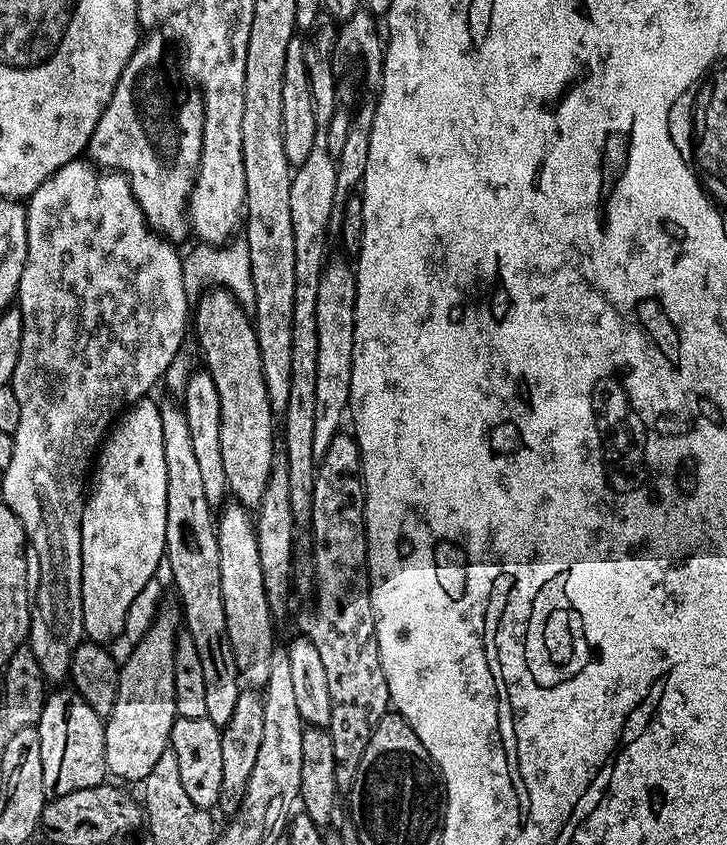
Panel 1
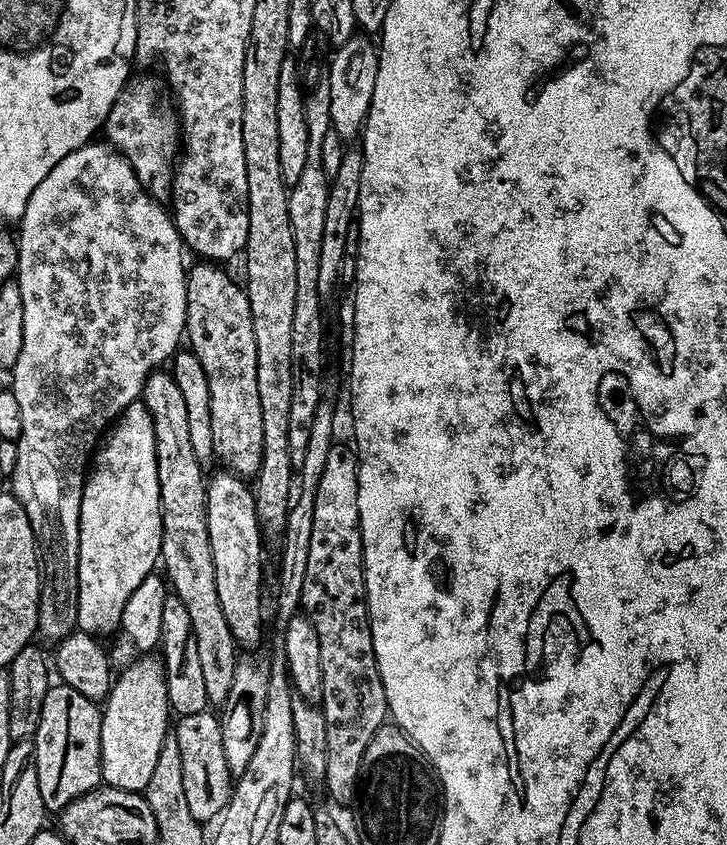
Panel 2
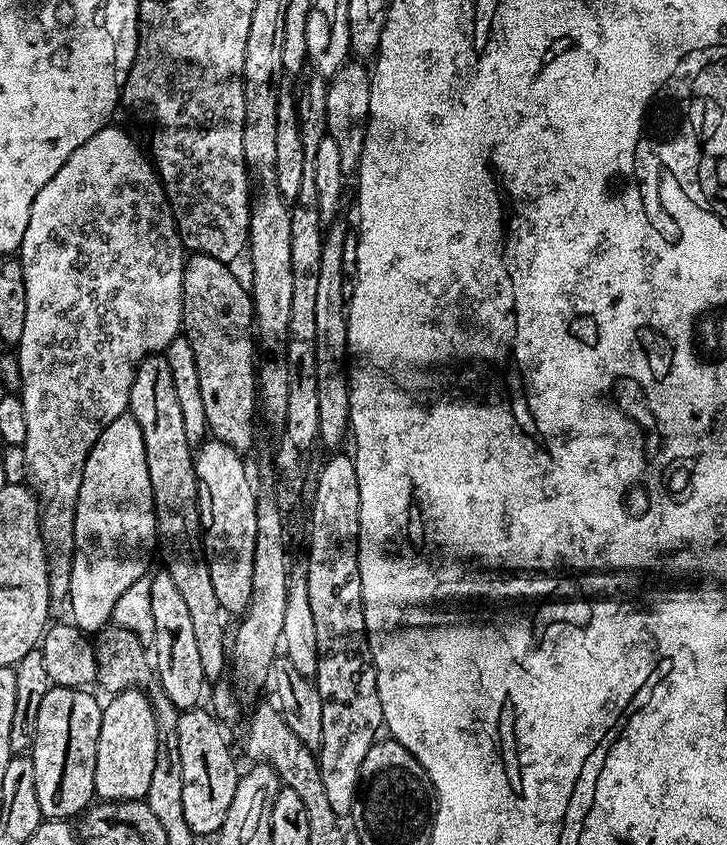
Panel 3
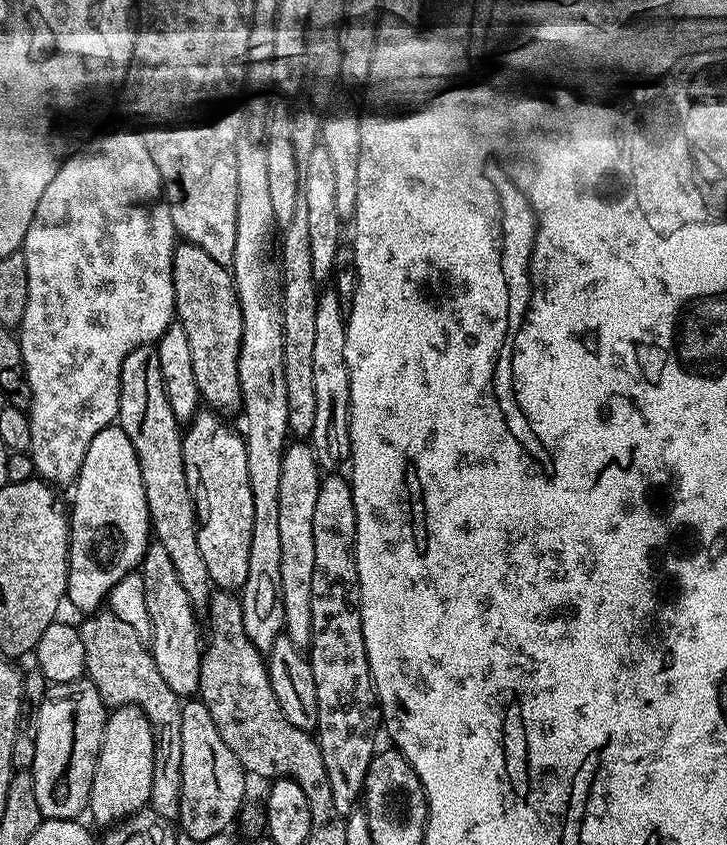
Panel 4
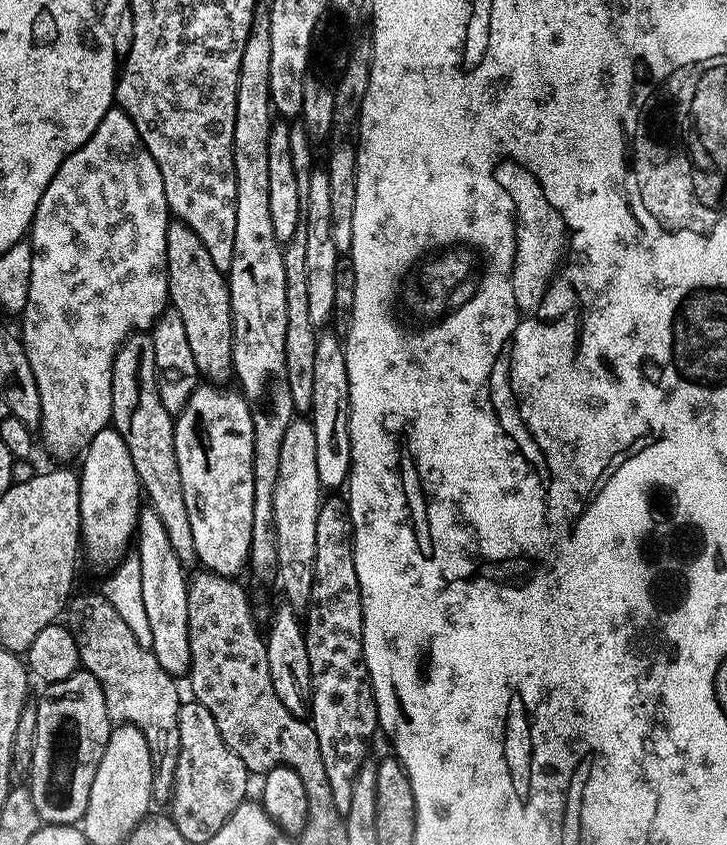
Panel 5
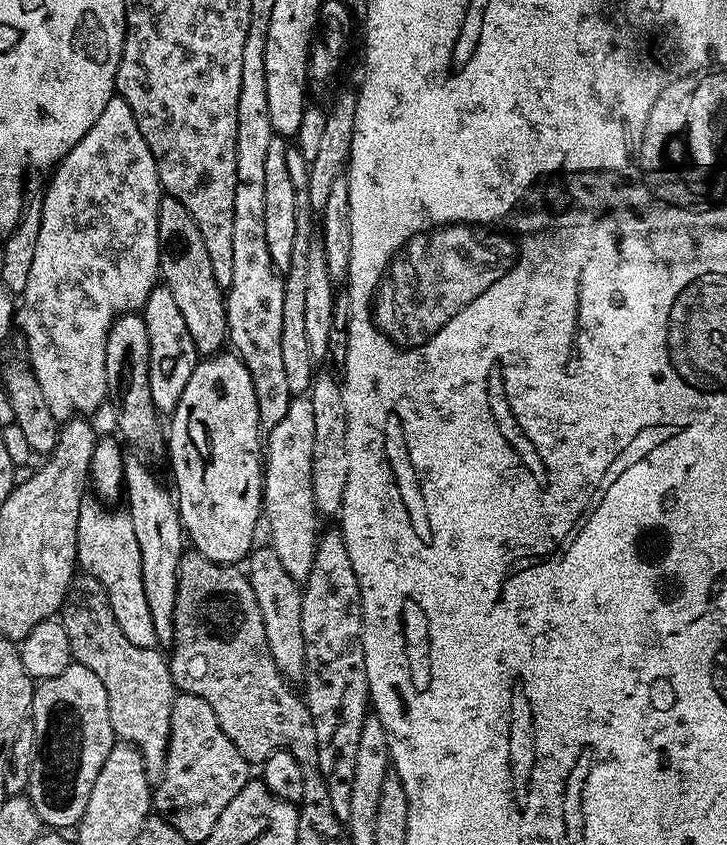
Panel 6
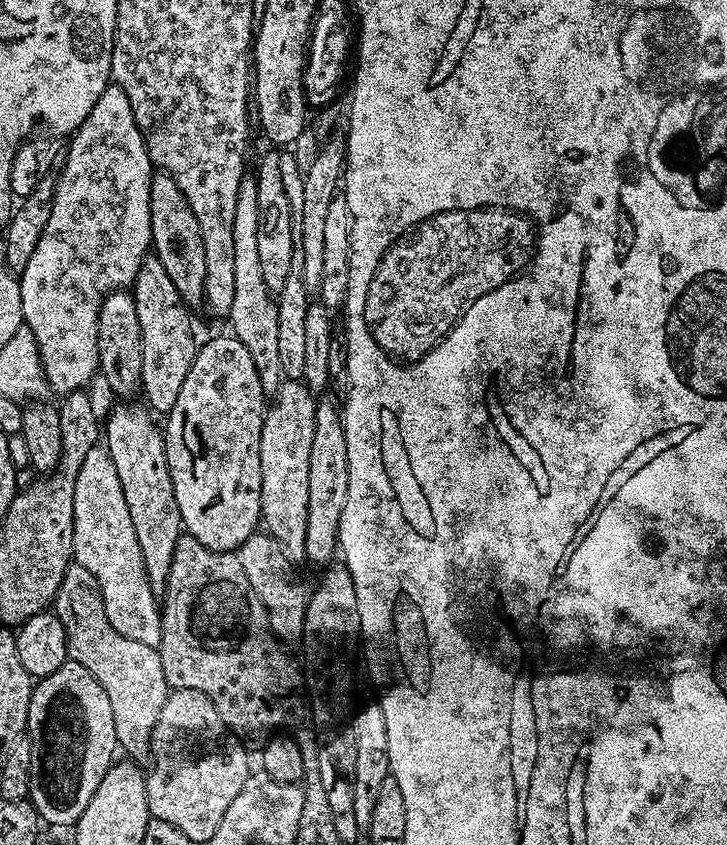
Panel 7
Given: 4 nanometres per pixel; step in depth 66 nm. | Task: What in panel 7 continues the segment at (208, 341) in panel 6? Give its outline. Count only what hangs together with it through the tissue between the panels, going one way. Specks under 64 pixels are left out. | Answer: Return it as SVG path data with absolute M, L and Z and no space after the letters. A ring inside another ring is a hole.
M153 171L150 182L150 218L152 219L151 251L162 262L170 282L178 286L178 294L189 309L199 309L204 302L204 283L206 282L206 249L202 246L202 230L198 230L198 218L194 218L194 210L190 210L190 202L186 202L186 194L178 190L178 182L170 178L167 172Z

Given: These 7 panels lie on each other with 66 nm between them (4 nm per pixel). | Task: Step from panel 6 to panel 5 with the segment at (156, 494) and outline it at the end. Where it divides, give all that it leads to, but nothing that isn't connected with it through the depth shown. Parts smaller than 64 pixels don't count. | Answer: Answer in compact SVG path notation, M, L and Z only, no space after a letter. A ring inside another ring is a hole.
M150 506L139 513L134 536L134 552L139 556L142 566L142 602L146 606L146 618L150 621L152 653L154 658L158 658L158 666L162 666L162 670L174 678L180 678L180 675L183 677L191 666L187 628L189 577L184 576L185 565L180 563L178 554L174 554L170 538L166 538L166 526L162 526L162 518L158 518Z

